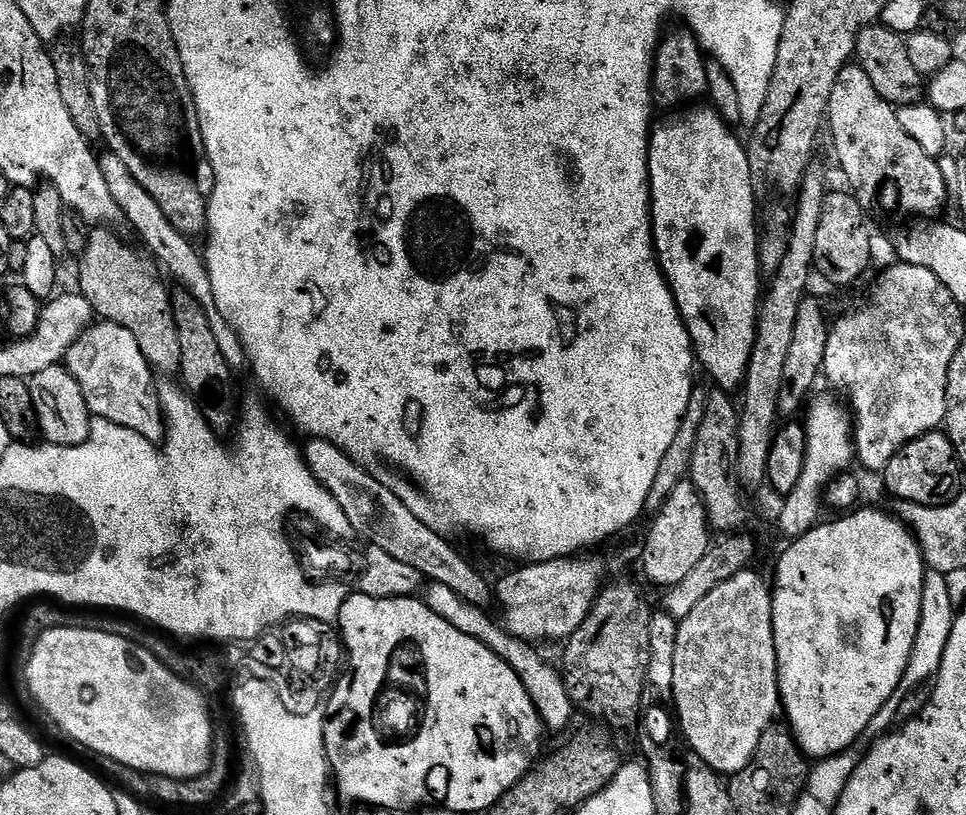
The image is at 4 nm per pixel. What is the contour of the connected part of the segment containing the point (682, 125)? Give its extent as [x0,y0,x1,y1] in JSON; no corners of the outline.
[648,106,762,394]

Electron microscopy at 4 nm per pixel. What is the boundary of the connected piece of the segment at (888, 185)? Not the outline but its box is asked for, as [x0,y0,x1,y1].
[826,66,948,218]

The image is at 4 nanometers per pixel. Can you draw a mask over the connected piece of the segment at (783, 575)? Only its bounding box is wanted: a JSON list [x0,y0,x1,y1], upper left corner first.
[772,508,926,758]

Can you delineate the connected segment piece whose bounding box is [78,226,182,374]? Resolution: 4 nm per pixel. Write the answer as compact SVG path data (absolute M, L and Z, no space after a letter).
M96 226L89 231L88 245L79 257L80 285L78 285L78 291L86 298L86 302L90 302L93 313L100 320L109 320L118 326L126 326L126 330L130 330L130 334L134 334L146 362L152 369L157 373L179 373L182 362L182 346L178 343L178 326L174 322L170 288L167 288L156 277L157 269L147 259L144 261L118 233L112 231L116 230L108 226Z

